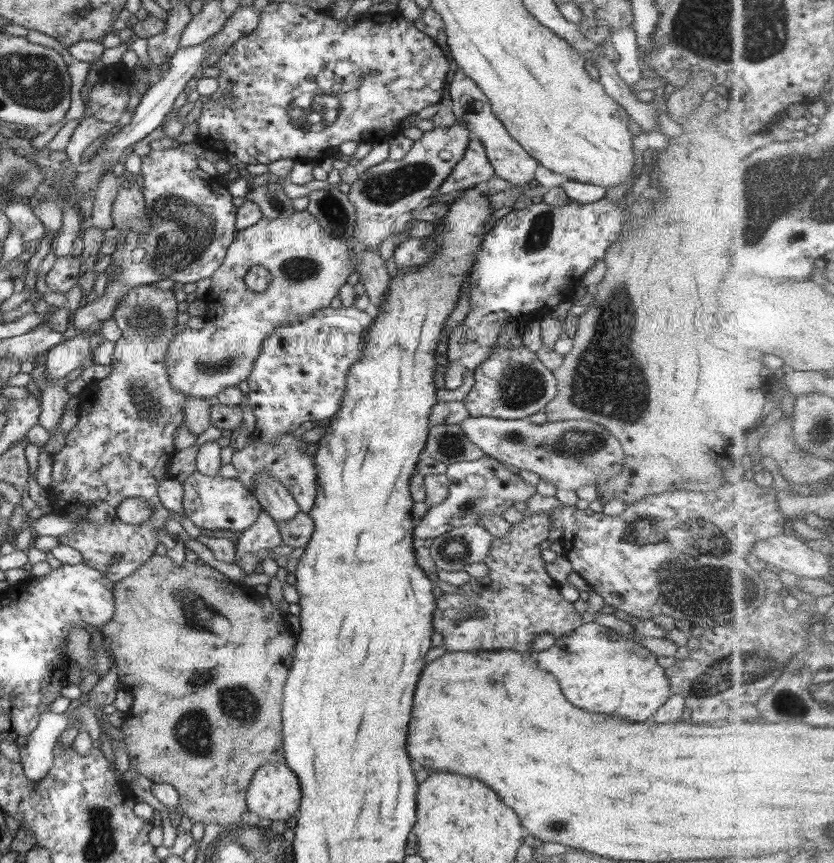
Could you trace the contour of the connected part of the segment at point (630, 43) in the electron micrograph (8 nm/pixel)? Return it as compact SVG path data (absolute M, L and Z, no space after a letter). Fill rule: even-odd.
M632 26L610 35L608 42L619 54L619 61L615 63L617 74L629 86L642 80L642 64L640 64L636 34Z

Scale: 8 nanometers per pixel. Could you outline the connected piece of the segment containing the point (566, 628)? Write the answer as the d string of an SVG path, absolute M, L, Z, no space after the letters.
M552 512L533 513L516 525L510 525L510 531L504 538L494 538L490 545L490 553L484 563L490 572L481 579L471 579L465 586L458 586L454 594L433 588L436 610L432 614L432 630L443 636L446 652L470 652L479 650L513 650L532 652L532 640L540 634L550 634L556 639L571 634L582 625L582 613L574 607L574 603L566 600L560 592L558 582L546 572L546 564L542 559L540 543L548 540L552 530Z

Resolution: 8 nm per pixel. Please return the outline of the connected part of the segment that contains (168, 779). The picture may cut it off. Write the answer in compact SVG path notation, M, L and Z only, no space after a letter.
M155 555L130 576L116 581L113 593L115 611L112 619L102 627L101 632L105 640L104 645L116 656L119 680L124 683L123 688L133 694L132 706L120 727L124 734L123 745L130 758L130 767L152 782L173 786L178 791L179 805L184 811L184 816L190 818L193 823L202 822L206 826L216 822L222 830L230 826L234 832L241 830L244 827L244 816L248 813L245 801L246 790L250 786L254 773L266 763L285 761L281 744L283 741L281 715L283 688L293 661L297 639L290 632L283 611L275 607L268 597L256 594L253 589L231 580L200 559L195 562L186 561L184 565L178 567L167 555Z

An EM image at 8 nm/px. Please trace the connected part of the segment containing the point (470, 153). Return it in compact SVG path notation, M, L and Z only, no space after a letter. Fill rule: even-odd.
M470 140L464 157L454 166L448 178L440 185L437 194L448 194L452 190L465 191L486 182L495 175L482 142Z

